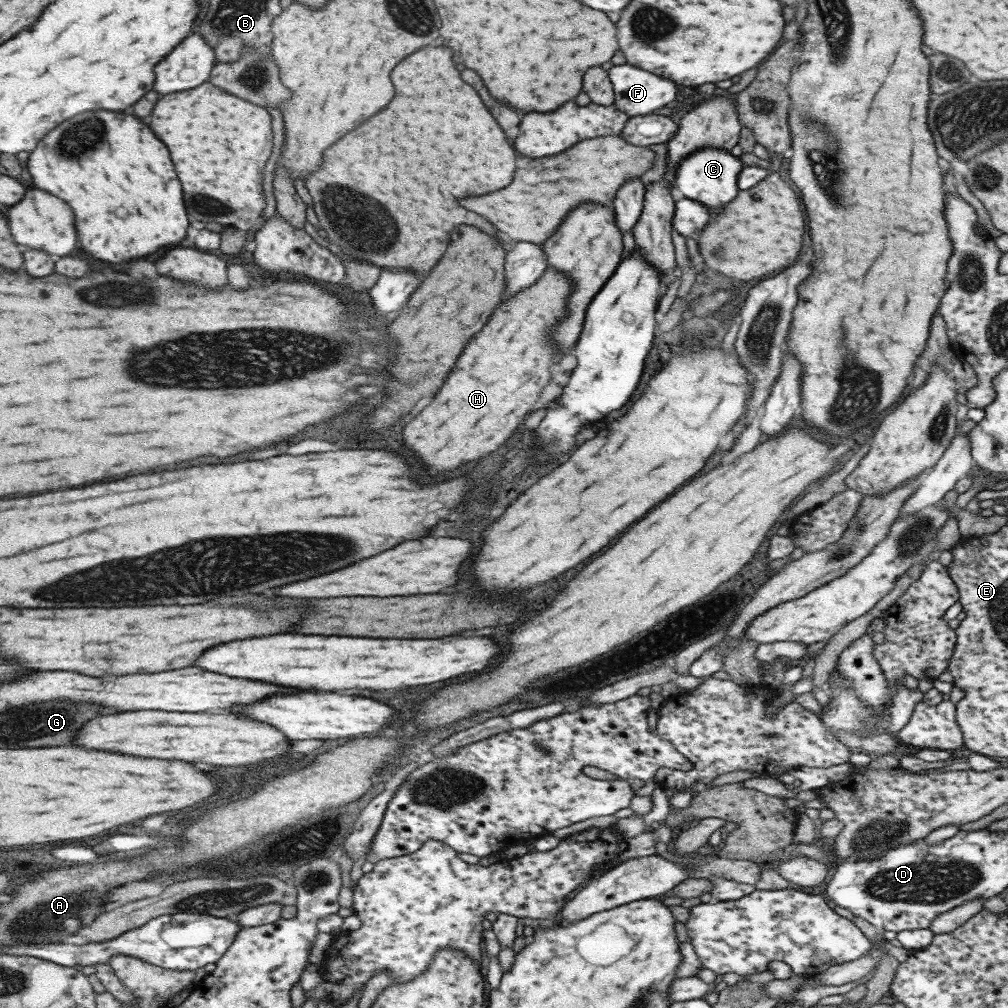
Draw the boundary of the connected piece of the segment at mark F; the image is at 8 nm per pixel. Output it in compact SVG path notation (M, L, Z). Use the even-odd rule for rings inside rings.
M623 63L609 70L614 107L628 117L640 117L665 112L675 98L675 84L646 70Z

